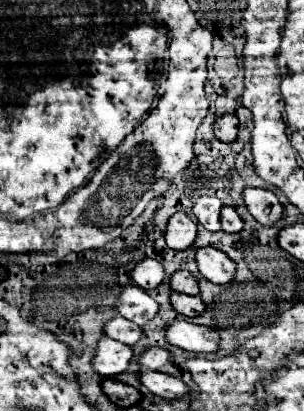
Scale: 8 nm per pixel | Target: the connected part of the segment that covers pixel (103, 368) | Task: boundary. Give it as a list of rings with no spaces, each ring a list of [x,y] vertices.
[[[103,336],[99,340],[93,366],[95,366],[95,372],[99,372],[101,376],[115,376],[129,368],[131,358],[133,358],[131,346],[125,346],[113,338]]]

